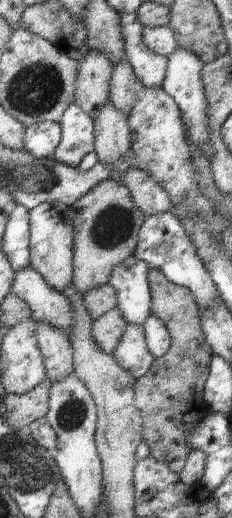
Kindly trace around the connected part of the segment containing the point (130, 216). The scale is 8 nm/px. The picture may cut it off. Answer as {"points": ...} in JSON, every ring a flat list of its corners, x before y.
{"points":[[113,178,96,184,69,208,74,220,72,285,84,295,98,286,107,285,114,268,134,256,145,216,135,206,130,190]]}

